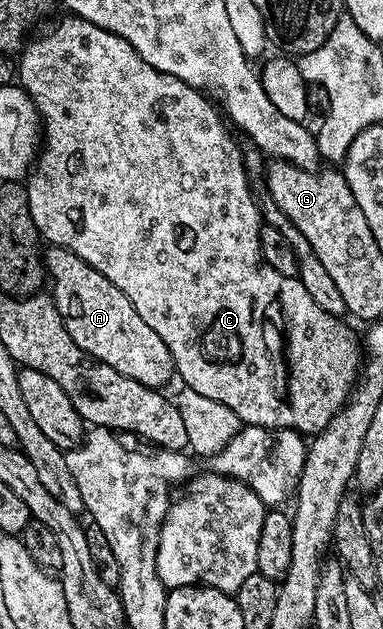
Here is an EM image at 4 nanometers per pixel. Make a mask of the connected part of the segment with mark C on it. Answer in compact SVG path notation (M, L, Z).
M65 17L51 30L44 31L39 38L31 37L20 51L22 59L19 57L16 62L17 85L34 101L41 118L40 149L24 182L28 192L28 208L32 208L32 220L39 235L50 246L71 250L80 260L96 268L96 272L112 280L112 284L116 284L116 288L120 288L120 292L132 300L132 308L140 312L140 320L144 320L144 324L148 324L148 328L152 328L152 332L156 332L156 336L168 344L177 377L182 377L189 389L200 392L200 396L208 396L208 400L228 404L228 408L232 408L232 412L236 412L236 416L248 426L296 430L303 436L313 436L328 428L332 416L340 412L349 398L360 373L364 354L359 339L358 342L354 339L353 332L345 326L342 318L324 312L324 308L320 308L320 304L308 296L308 288L304 288L302 282L276 272L276 268L264 260L260 248L264 218L260 210L258 214L258 202L250 191L252 179L242 163L243 147L238 147L233 136L226 131L227 123L223 115L203 91L192 88L176 76L152 68L152 64L145 62L132 48L132 44L128 44L128 40L83 18Z

